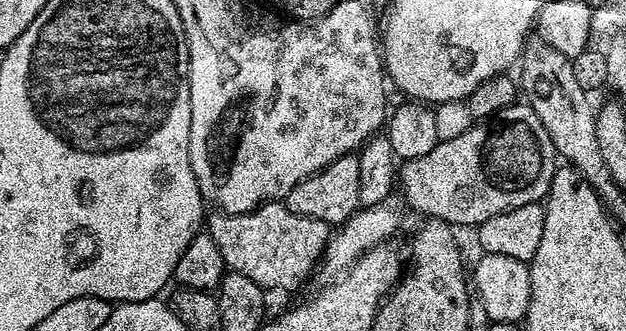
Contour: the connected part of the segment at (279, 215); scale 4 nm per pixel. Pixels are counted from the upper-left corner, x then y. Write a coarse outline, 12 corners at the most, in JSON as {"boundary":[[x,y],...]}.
{"boundary":[[268,202],[215,214],[224,265],[264,290],[316,271],[332,225]]}

